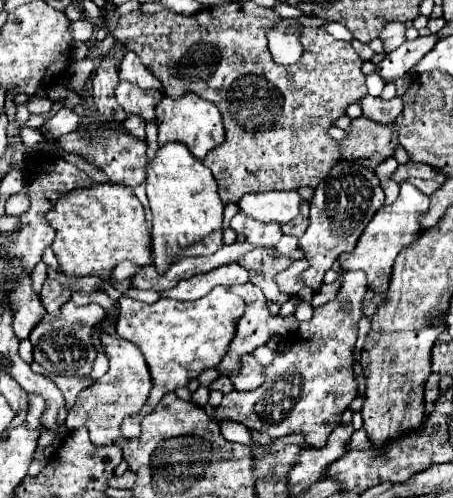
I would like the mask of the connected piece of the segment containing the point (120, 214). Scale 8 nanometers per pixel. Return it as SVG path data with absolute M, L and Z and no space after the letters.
M94 185L66 193L52 211L48 221L56 229L52 243L60 269L68 277L100 277L108 279L112 269L124 261L131 261L139 269L153 264L151 236L145 210L128 185Z

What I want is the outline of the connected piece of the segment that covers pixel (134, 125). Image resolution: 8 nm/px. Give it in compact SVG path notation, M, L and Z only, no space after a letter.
M128 115L126 121L122 121L122 127L124 127L128 133L132 133L132 135L136 135L136 137L140 137L140 139L146 139L144 125L146 125L144 119L140 119L138 115Z

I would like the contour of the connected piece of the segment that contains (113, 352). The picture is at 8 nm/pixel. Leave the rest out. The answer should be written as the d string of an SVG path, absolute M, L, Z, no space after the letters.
M114 333L100 335L100 347L110 361L110 369L94 385L80 391L74 407L68 411L66 429L86 427L94 445L108 445L108 439L121 436L120 425L127 416L138 414L145 404L152 388L150 372L138 345L132 345L126 339L120 339Z

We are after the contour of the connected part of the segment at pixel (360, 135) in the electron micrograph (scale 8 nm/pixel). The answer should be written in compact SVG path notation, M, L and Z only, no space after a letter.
M358 117L348 127L348 137L340 141L340 153L342 153L342 159L348 157L350 161L360 161L362 165L368 165L368 167L374 169L382 161L386 161L388 157L394 157L396 145L398 145L398 129L396 129L396 123L384 125L384 123L372 121L368 117Z

